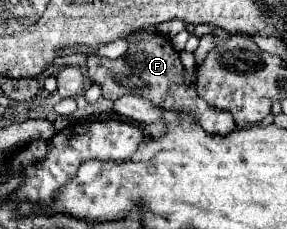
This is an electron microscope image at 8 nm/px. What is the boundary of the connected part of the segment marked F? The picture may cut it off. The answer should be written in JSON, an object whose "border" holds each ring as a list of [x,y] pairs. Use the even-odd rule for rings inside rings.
{"border":[[[146,35],[140,45],[130,47],[122,57],[88,57],[88,77],[92,83],[102,87],[104,99],[118,99],[122,95],[138,95],[148,99],[160,109],[176,111],[180,115],[196,117],[196,125],[204,127],[208,133],[226,135],[236,127],[233,117],[224,111],[210,109],[210,105],[196,95],[196,83],[186,83],[184,65],[180,63],[178,53],[172,49],[172,43],[164,35]]]}

